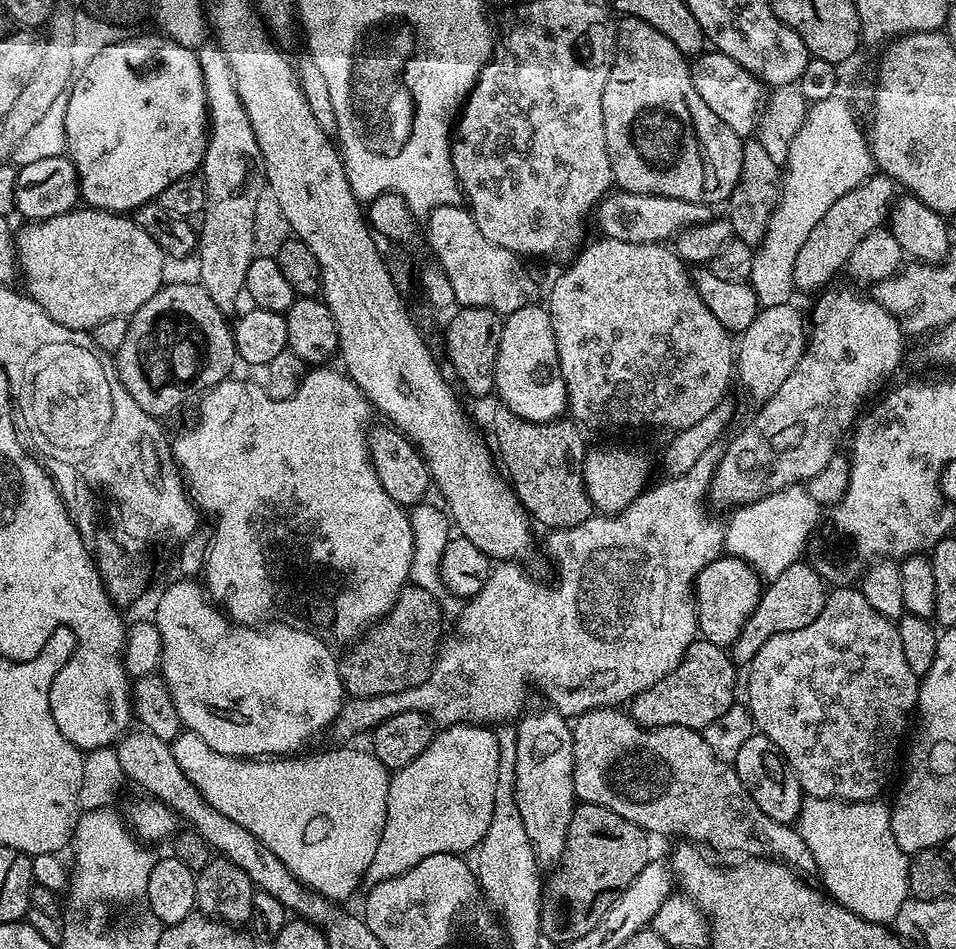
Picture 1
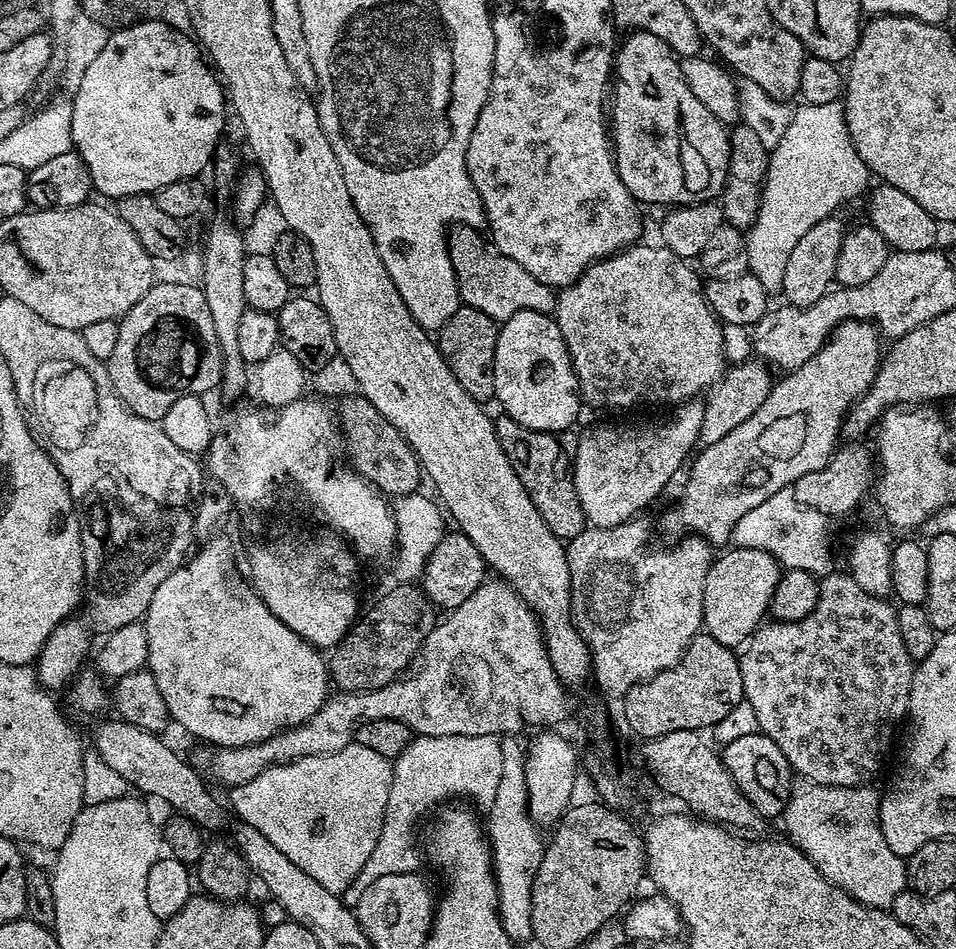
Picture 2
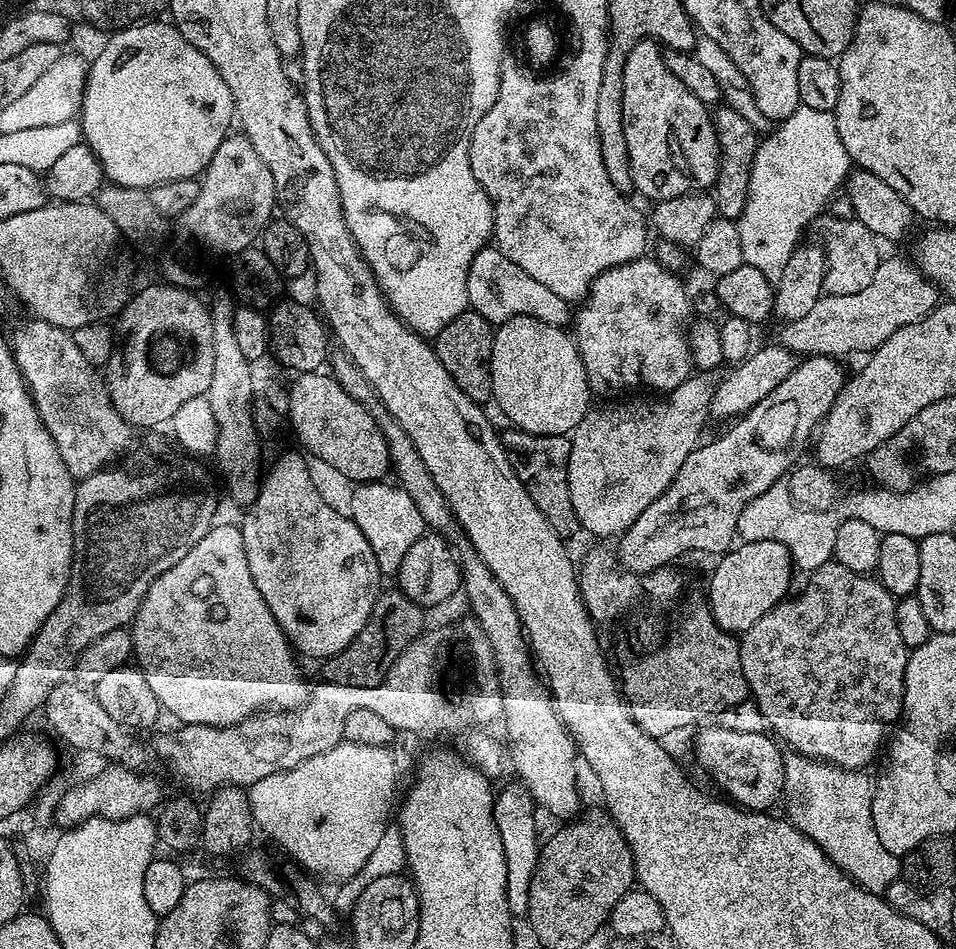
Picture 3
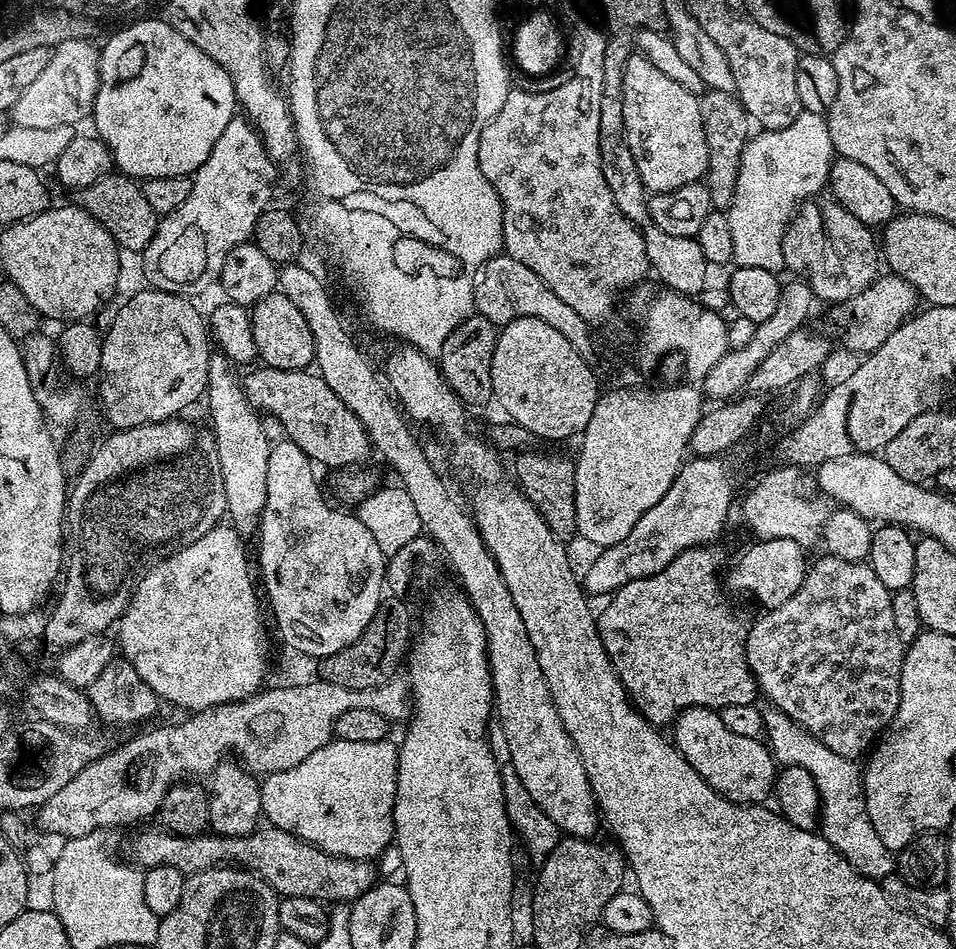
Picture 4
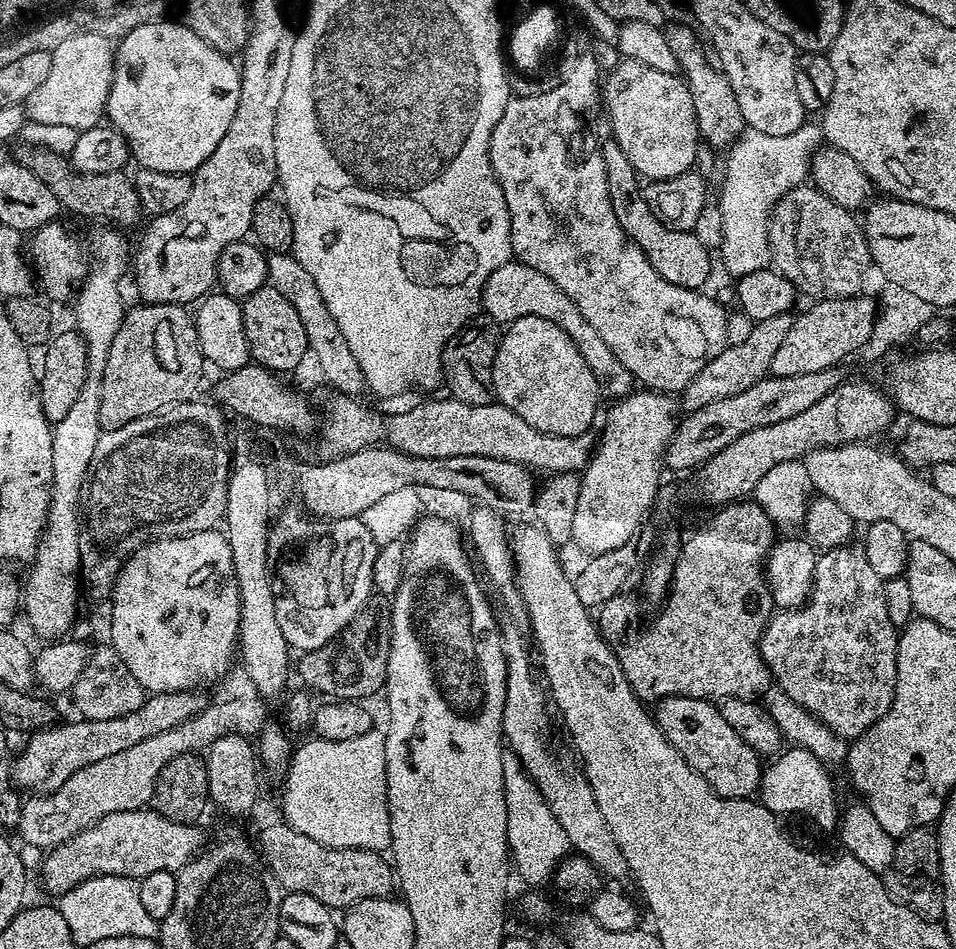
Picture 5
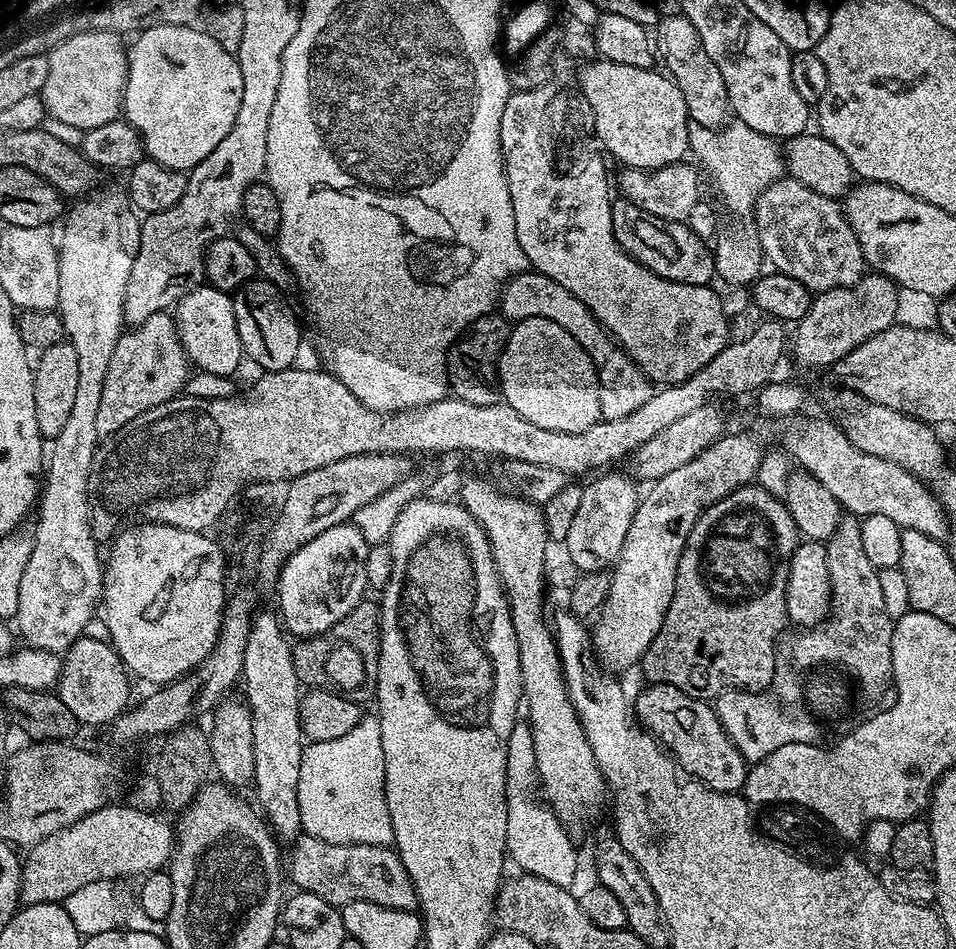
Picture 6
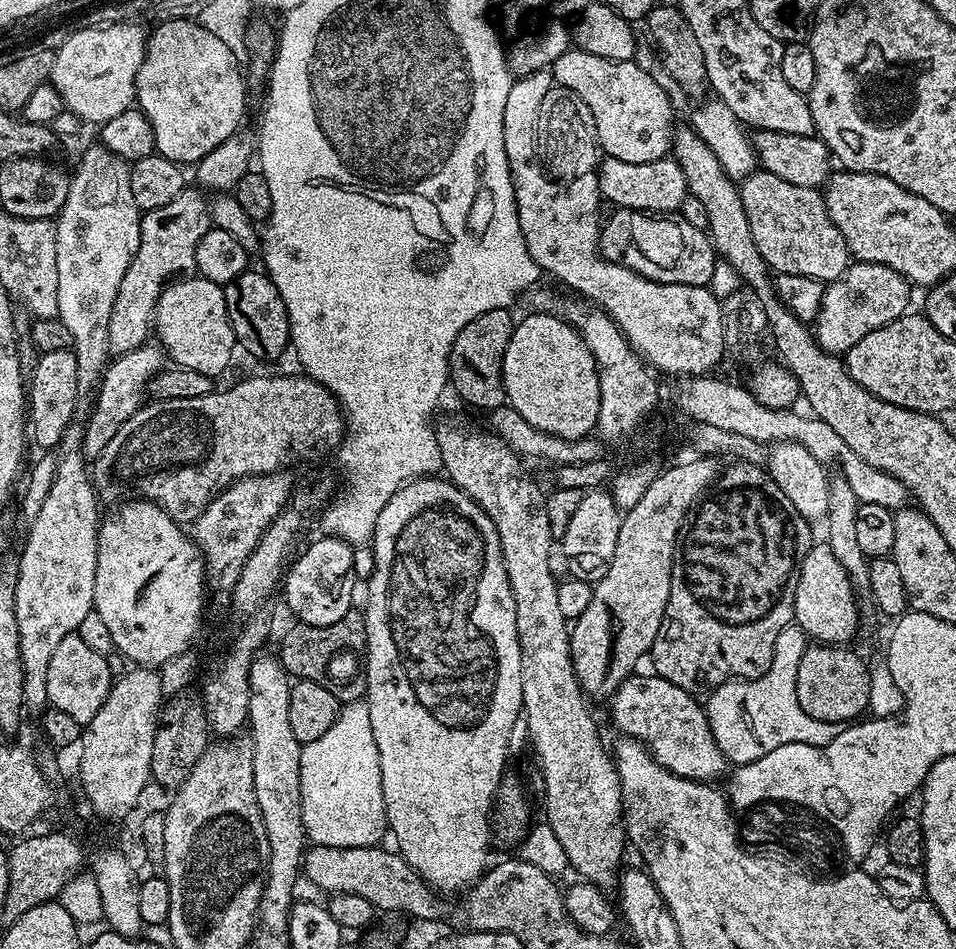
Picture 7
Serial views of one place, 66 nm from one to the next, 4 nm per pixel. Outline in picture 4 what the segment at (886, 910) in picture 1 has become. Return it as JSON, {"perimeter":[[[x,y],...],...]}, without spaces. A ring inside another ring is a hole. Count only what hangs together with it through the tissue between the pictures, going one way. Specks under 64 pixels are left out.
{"perimeter":[[[773,706],[765,707],[763,714],[764,736],[777,765],[784,768],[804,768],[814,778],[816,795],[820,797],[818,828],[828,839],[830,846],[863,876],[880,882],[885,876],[893,875],[894,854],[884,845],[882,838],[878,838],[876,821],[868,812],[861,765],[855,759],[830,750],[830,746],[814,738],[801,724],[794,722],[790,714]]]}

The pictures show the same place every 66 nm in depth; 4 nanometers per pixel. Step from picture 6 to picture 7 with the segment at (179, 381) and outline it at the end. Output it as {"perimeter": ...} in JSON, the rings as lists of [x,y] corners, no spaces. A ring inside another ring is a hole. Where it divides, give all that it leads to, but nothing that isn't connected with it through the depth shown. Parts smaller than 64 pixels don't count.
{"perimeter":[[[145,342],[142,346],[115,357],[105,367],[94,392],[96,405],[93,406],[92,413],[88,416],[88,425],[84,428],[84,442],[78,446],[85,461],[91,462],[98,454],[102,454],[106,442],[110,442],[110,438],[114,438],[114,434],[118,434],[118,430],[122,430],[122,426],[142,407],[146,400],[144,388],[146,392],[150,382],[155,380],[165,364],[165,353],[155,343]]]}

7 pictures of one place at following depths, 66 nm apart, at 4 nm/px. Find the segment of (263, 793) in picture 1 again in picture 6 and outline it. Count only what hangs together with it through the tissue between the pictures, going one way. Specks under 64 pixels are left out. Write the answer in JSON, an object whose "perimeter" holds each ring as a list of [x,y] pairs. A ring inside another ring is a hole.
{"perimeter":[[[361,715],[360,721],[340,738],[330,738],[330,742],[309,743],[305,747],[302,754],[302,766],[298,774],[298,814],[303,835],[322,838],[322,842],[392,844],[394,830],[384,793],[382,734],[380,721],[375,715]]]}

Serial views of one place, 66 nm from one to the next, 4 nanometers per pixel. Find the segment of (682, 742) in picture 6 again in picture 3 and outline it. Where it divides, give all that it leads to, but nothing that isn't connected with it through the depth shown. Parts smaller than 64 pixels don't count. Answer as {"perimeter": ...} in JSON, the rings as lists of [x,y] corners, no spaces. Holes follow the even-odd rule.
{"perimeter":[[[719,726],[703,728],[696,736],[697,762],[720,787],[728,791],[729,801],[749,812],[768,812],[784,791],[784,752],[781,745],[768,732],[742,734],[739,730],[726,730]]]}

